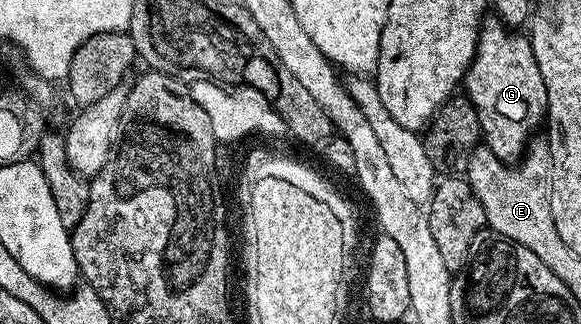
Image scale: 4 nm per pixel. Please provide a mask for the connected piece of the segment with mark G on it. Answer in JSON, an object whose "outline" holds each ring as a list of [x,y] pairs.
{"outline":[[[501,21],[488,22],[478,31],[478,48],[474,52],[474,61],[466,70],[464,94],[478,114],[485,149],[508,164],[512,158],[517,159],[523,153],[531,139],[530,132],[543,123],[548,92],[544,88],[544,76],[540,76],[540,64],[536,64],[529,37],[525,33],[511,32]]]}

